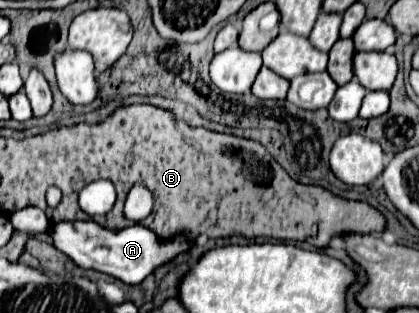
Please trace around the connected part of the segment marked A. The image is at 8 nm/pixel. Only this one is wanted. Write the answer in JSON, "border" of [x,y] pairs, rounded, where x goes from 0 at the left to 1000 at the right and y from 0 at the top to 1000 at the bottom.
{"border":[[[224,703],[143,709],[119,728],[119,754],[129,767],[129,786],[162,824],[172,824],[181,850],[200,863],[234,863],[263,875],[301,907],[334,907],[372,850],[411,831],[420,812],[453,792],[453,780],[430,773],[430,760],[391,786],[387,773],[372,773],[372,754],[358,748],[358,735],[344,735],[334,716],[267,741],[248,735],[243,722],[229,722]]]}

